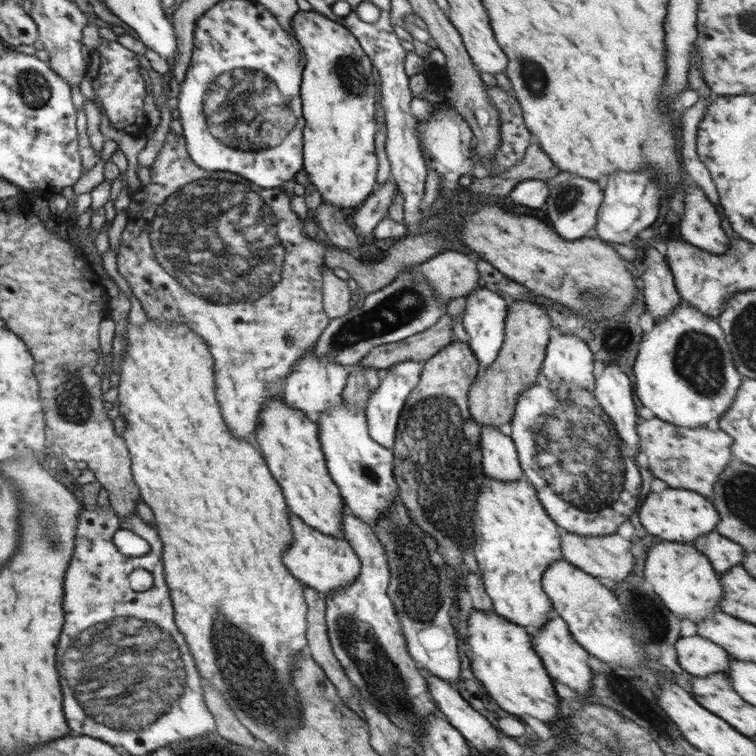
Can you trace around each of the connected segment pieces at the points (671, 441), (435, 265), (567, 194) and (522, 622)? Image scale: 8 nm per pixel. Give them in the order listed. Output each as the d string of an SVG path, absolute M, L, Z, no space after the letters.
M660 418L643 420L636 425L639 436L639 452L643 455L644 464L652 470L652 474L664 480L672 488L694 490L706 498L713 500L713 486L722 476L724 468L728 466L731 454L732 437L723 429L695 429L676 426Z
M454 249L445 250L420 263L418 270L444 305L450 299L464 298L481 282L476 259Z
M574 175L558 186L549 186L549 195L544 209L555 232L566 240L575 241L584 238L588 230L595 228L602 201L603 184Z
M488 477L475 498L474 512L471 516L474 529L473 553L475 554L485 591L493 602L493 612L506 618L506 621L521 626L534 636L555 609L550 597L544 592L541 578L547 566L563 558L558 525L548 516L538 500L536 489L527 480L500 482Z

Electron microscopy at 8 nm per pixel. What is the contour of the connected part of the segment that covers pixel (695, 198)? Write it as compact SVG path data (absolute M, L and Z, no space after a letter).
M684 188L684 215L678 228L686 242L712 254L725 253L730 246L730 238L720 222L716 206L702 190Z

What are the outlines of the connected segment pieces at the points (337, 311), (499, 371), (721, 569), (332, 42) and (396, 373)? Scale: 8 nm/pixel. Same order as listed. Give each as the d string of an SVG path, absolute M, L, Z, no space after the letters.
M325 262L321 266L321 271L323 276L323 307L325 313L332 320L347 313L352 308L348 303L350 302L350 289L348 289L346 281L334 275L333 270Z
M509 300L500 354L488 370L478 373L467 394L470 415L479 425L499 429L502 424L511 424L518 398L522 398L521 392L538 382L538 374L546 358L546 346L550 342L551 323L548 312L538 305L530 301Z
M716 530L699 536L692 545L708 557L718 574L725 573L733 566L741 565L744 558L742 545L722 536Z
M299 10L293 17L291 22L294 36L297 38L301 49L305 52L306 64L303 68L303 75L301 78L301 104L303 109L303 117L305 118L305 127L303 128L303 168L308 174L309 180L316 186L321 197L332 206L338 207L340 210L343 208L352 208L356 210L368 197L369 194L378 187L376 182L376 171L378 168L378 159L374 152L375 136L378 133L376 129L376 96L378 96L378 80L374 74L374 67L370 57L363 51L359 40L345 27L327 16L320 14L314 10L304 11Z
M404 360L392 368L388 368L380 375L379 385L371 392L370 402L366 406L365 417L367 418L369 435L382 446L392 449L395 445L395 434L398 428L398 419L402 410L406 406L406 400L410 392L418 384L422 366L425 362L414 362L414 360Z

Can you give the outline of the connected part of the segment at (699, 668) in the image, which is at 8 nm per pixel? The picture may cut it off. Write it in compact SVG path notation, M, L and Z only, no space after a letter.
M700 635L679 637L674 648L678 664L694 677L704 678L714 673L725 674L732 658L724 647Z

